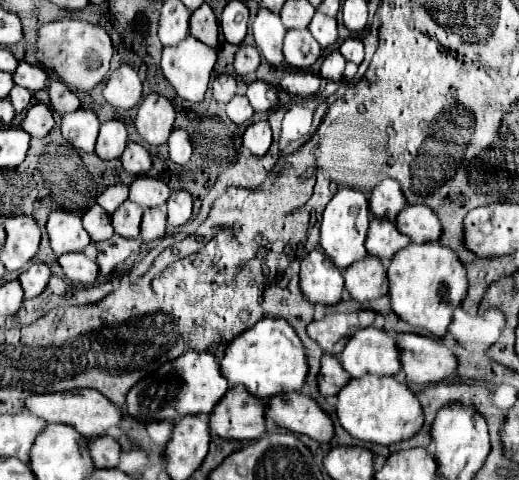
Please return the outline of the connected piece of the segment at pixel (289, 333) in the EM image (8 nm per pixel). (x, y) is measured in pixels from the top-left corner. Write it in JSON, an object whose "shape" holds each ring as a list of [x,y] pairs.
{"shape":[[[265,317],[257,321],[255,327],[243,331],[227,345],[225,355],[219,363],[219,371],[229,381],[231,387],[243,385],[249,395],[269,399],[279,393],[303,389],[307,377],[307,359],[303,343],[291,325],[283,319]]]}

